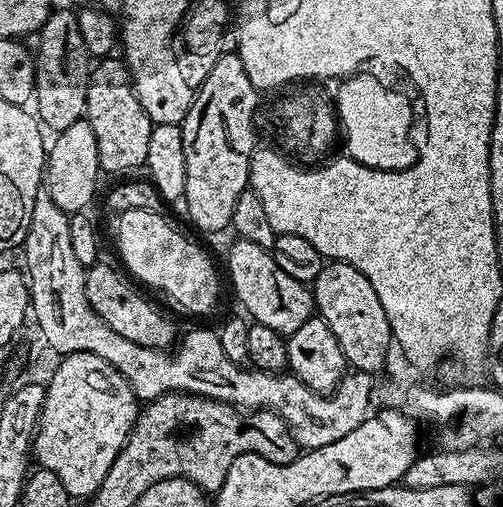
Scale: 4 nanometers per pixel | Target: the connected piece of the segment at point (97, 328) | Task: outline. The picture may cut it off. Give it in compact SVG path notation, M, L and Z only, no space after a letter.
M40 189L37 201L33 201L33 217L29 217L29 233L21 254L27 262L25 278L29 284L30 310L40 322L45 340L60 355L84 351L109 361L109 365L129 381L140 401L150 401L171 391L183 391L186 395L204 395L206 399L216 399L240 409L272 411L290 425L295 442L303 449L338 441L367 419L367 406L371 403L375 383L366 371L348 373L334 391L320 393L306 387L293 374L257 371L229 361L214 330L191 331L184 339L182 336L174 348L175 355L170 355L172 352L167 349L142 347L133 341L125 341L125 337L113 333L106 321L91 308L85 289L85 268L73 253L70 228L71 215L58 208L45 189Z

